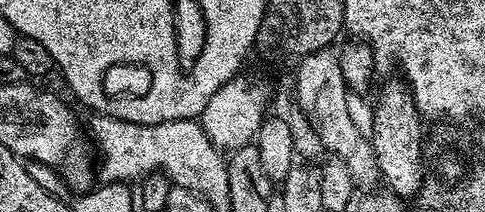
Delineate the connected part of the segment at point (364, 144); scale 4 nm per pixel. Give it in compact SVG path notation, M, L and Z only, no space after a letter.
M327 48L304 56L297 64L298 75L294 78L294 90L298 93L298 106L302 109L299 111L310 119L310 126L318 135L319 143L325 149L327 146L334 153L331 155L348 168L350 182L354 184L359 182L362 185L359 187L370 188L380 178L376 152L372 148L369 137L364 133L363 127L361 130L350 115L352 98L348 93L338 57L339 55L333 49Z

